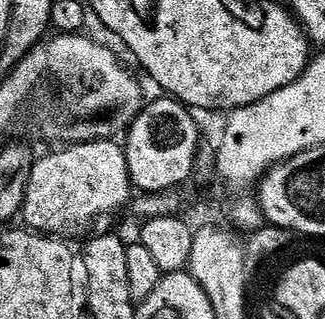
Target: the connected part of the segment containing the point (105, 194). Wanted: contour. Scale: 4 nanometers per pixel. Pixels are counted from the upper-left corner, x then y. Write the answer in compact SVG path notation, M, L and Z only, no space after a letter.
M118 140L81 141L68 144L60 149L63 149L60 153L51 153L48 157L41 158L40 161L38 158L32 164L21 214L22 224L28 230L44 235L79 233L86 225L93 224L95 217L115 213L127 200L127 204L132 200L133 186L127 166L127 154Z

